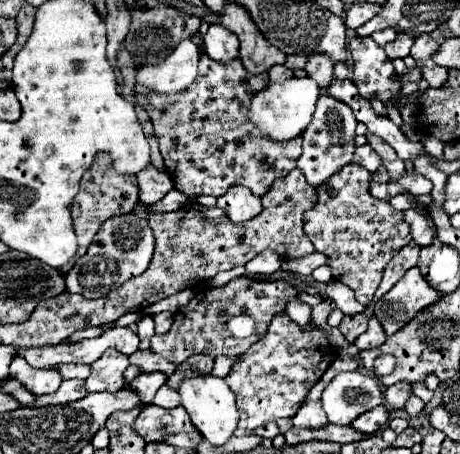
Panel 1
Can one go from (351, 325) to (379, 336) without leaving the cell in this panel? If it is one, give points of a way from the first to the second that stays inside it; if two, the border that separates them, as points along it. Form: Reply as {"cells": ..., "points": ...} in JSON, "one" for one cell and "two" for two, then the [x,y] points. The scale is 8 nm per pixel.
{"cells":"two","points":[[354,343],[354,340],[356,340],[356,338],[358,338],[360,334],[366,332],[368,322],[371,320],[372,316]]}

